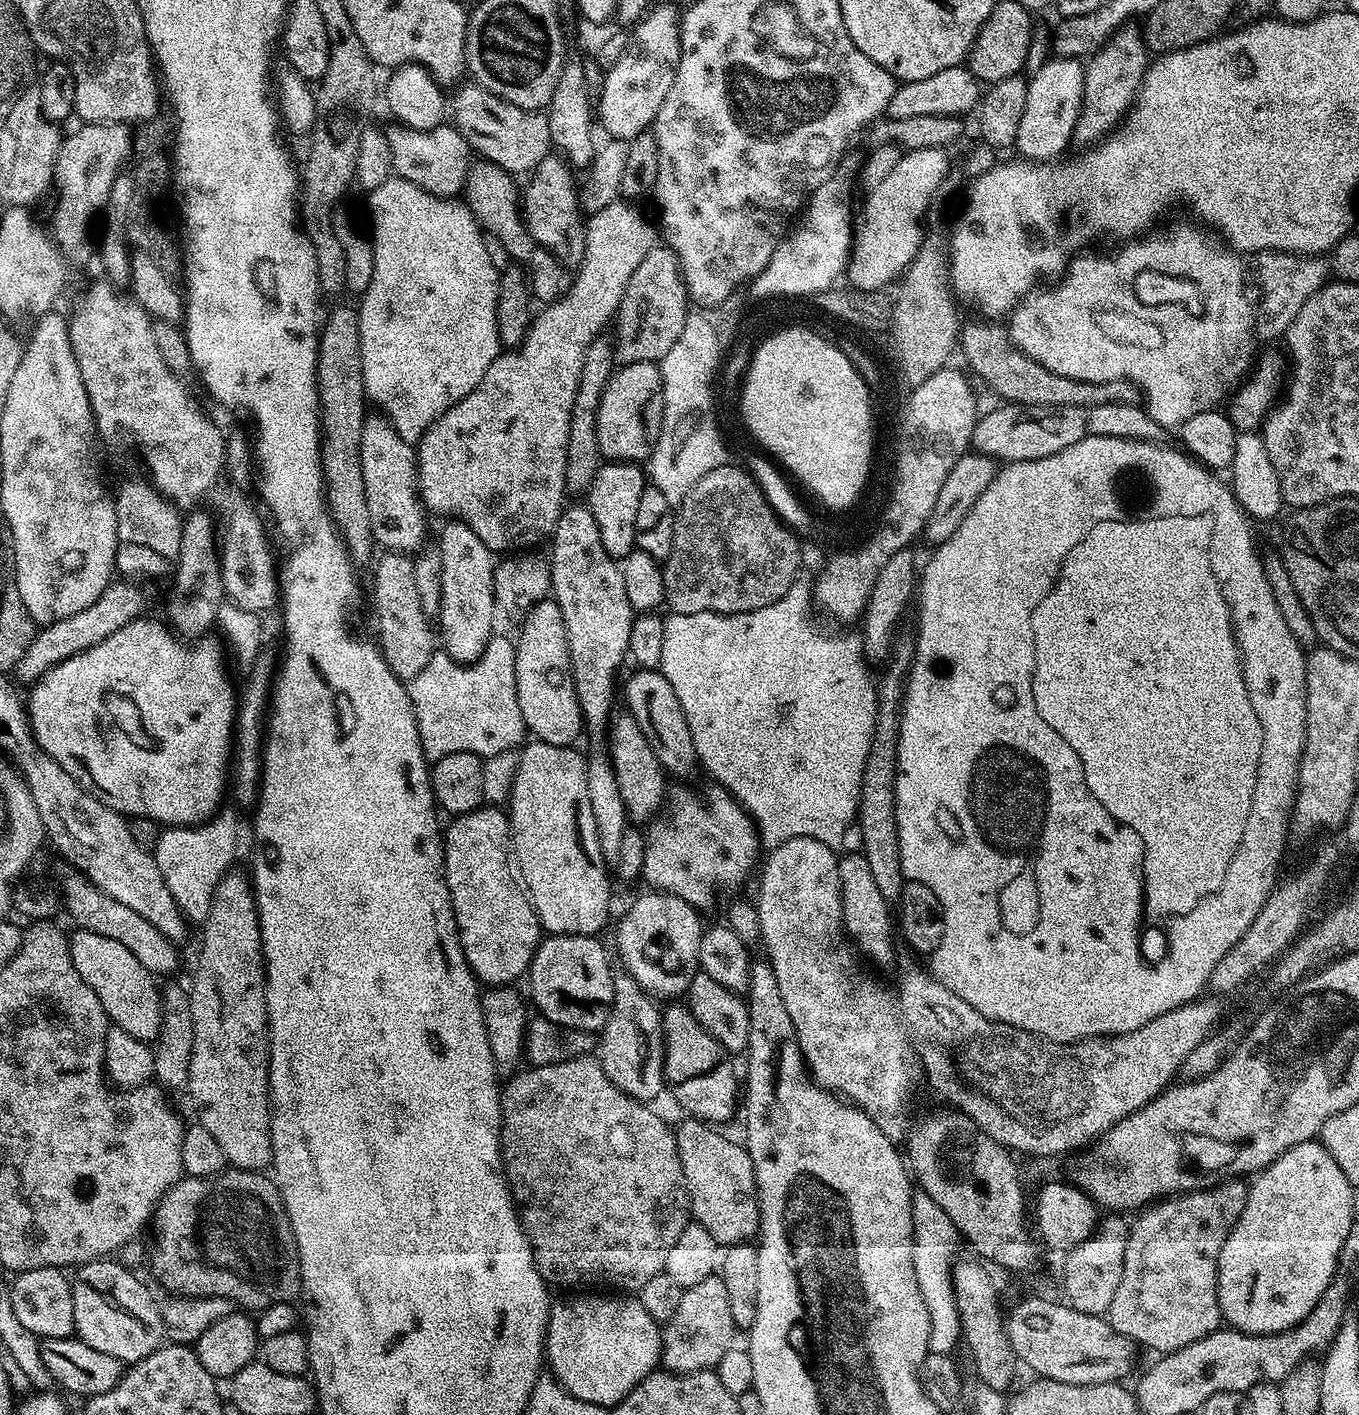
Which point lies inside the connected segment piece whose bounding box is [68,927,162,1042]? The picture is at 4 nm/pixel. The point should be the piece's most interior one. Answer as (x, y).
(130, 995)

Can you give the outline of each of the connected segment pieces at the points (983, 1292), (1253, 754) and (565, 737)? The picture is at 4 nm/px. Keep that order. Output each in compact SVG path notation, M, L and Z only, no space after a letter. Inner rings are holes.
M957 1259L952 1266L952 1289L960 1315L962 1340L965 1345L968 1343L972 1351L972 1364L976 1367L977 1376L975 1379L992 1390L1007 1393L1008 1387L1016 1380L1018 1361L1008 1341L1006 1316L1003 1311L1000 1313L1000 1296L996 1293L991 1274L983 1268L985 1265L979 1259L971 1259Z
M1091 436L1082 438L1082 442L1074 442L1074 446L1066 446L1066 450L1058 450L1058 454L1050 454L1050 458L1005 463L997 471L994 482L982 490L982 498L970 506L970 514L962 518L962 526L958 526L958 530L954 530L954 534L950 534L950 538L933 551L936 553L929 558L925 568L923 565L918 576L920 617L914 623L916 649L912 668L908 671L908 683L904 685L904 707L900 713L896 758L896 818L904 879L930 886L944 915L942 942L930 954L930 972L942 986L958 994L962 1002L974 1006L978 1014L1027 1032L1037 1032L1047 1040L1063 1044L1074 1044L1078 1040L1088 1040L1091 1036L1121 1036L1130 1030L1138 1030L1138 1026L1146 1026L1146 1022L1178 1006L1189 1004L1208 988L1208 979L1210 974L1214 974L1214 966L1218 966L1218 962L1226 958L1226 952L1246 934L1246 930L1250 930L1258 910L1262 910L1266 898L1278 883L1280 863L1284 860L1284 847L1288 844L1290 833L1292 804L1296 801L1300 756L1304 752L1306 738L1305 649L1295 640L1278 610L1266 580L1262 553L1256 549L1256 540L1252 537L1253 521L1240 507L1231 487L1225 481L1223 484L1216 477L1219 475L1215 471L1199 464L1187 452L1179 447L1167 448L1166 445L1164 442ZM1256 712L1260 712L1266 726L1264 760L1260 772L1262 778L1258 784L1260 792L1256 792L1256 758L1260 748Z
M545 598L527 609L520 637L515 637L516 693L518 710L522 710L525 729L535 739L568 746L572 739L582 732L580 703L576 697L576 683L572 677L570 650L566 642L566 626L562 622L562 610L558 610L555 600Z

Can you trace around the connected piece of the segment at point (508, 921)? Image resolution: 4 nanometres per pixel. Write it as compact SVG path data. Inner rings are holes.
M481 806L475 808L472 812L467 812L461 816L455 817L451 821L452 825L443 829L444 837L444 881L448 884L448 893L452 899L452 909L454 910L454 918L456 919L456 930L460 934L460 945L464 951L464 960L468 963L468 969L477 981L484 986L512 986L517 982L516 979L523 977L528 972L532 959L535 956L536 948L541 944L542 929L540 920L536 917L536 912L532 909L532 903L528 901L528 897L521 885L518 883L517 877L514 875L513 865L510 863L510 825L508 823L507 811L496 808L488 808L489 806Z

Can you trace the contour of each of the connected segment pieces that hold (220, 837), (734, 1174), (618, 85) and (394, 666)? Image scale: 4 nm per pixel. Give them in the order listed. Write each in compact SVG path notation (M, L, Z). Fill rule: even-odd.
M223 812L195 826L165 827L154 849L158 870L162 870L162 878L166 886L170 886L170 894L174 894L174 902L178 902L185 917L192 922L207 920L214 890L233 867L232 859L236 856L236 820L230 813Z
M684 1118L680 1125L675 1125L676 1145L678 1146L678 1158L682 1162L682 1174L684 1175L684 1184L688 1187L688 1202L691 1215L695 1223L702 1225L706 1230L710 1230L710 1238L714 1238L717 1245L727 1246L730 1244L743 1244L751 1241L760 1230L760 1204L756 1201L756 1179L754 1178L754 1166L750 1162L750 1154L743 1143L731 1140L728 1136L719 1136L717 1129L713 1125L695 1118Z
M657 3L635 25L634 43L625 52L624 57L618 63L604 72L605 85L602 86L602 94L598 103L598 120L604 123L607 135L613 140L634 139L638 134L649 131L662 102L666 102L666 94L670 94L670 86L674 86L674 74L678 70L678 58L680 57L680 16L678 8L672 4Z
M389 552L383 553L384 557L380 561L377 559L376 573L372 576L372 592L376 595L376 620L380 623L380 637L378 643L380 653L386 658L390 670L399 680L413 680L419 672L430 662L434 651L434 628L430 625L430 617L422 614L422 605L418 603L418 590L414 586L414 566L412 560L405 553Z

